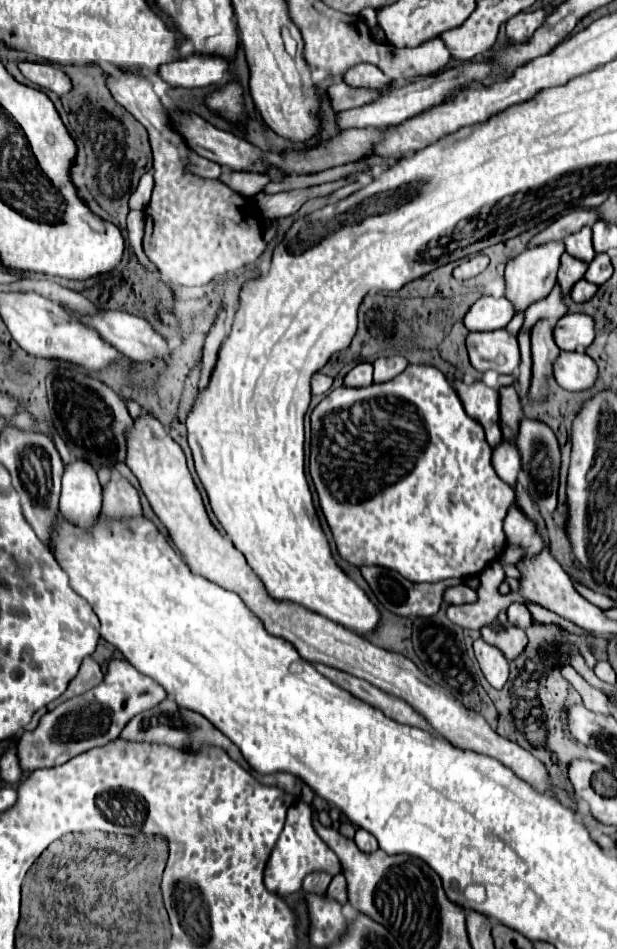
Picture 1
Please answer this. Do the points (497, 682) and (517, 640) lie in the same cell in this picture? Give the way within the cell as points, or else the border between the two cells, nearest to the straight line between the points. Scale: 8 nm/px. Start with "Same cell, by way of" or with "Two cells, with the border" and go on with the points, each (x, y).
Two cells, with the border (481, 637), (488, 644), (491, 644), (492, 646), (498, 648), (498, 650), (506, 657), (506, 660), (509, 660), (510, 662)

